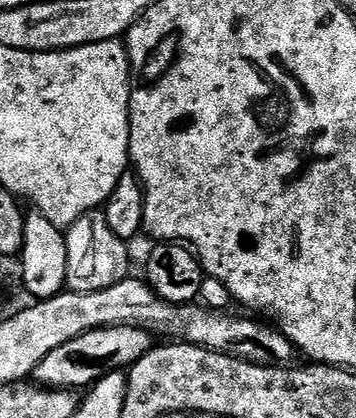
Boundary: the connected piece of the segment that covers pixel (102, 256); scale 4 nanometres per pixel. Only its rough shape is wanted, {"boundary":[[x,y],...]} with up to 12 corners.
{"boundary":[[105,212],[65,230],[66,289],[103,291],[128,277],[130,253]]}

